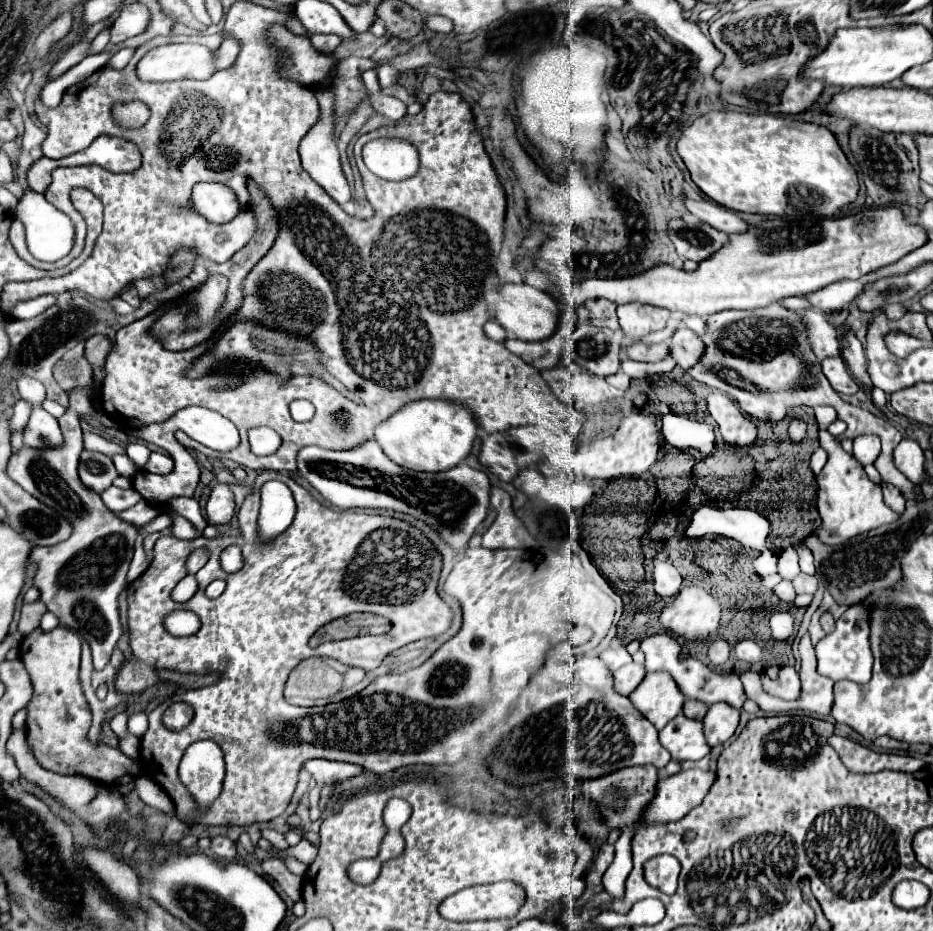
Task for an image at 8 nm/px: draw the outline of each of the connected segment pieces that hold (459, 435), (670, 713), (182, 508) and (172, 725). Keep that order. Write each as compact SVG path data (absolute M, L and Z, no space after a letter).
M454 400L408 402L374 428L374 438L396 464L424 472L440 472L458 466L470 454L476 434L478 422L472 410Z
M652 672L630 694L632 704L660 730L674 716L682 712L686 696L680 692L676 680L668 672Z
M178 496L178 498L170 498L166 502L166 510L178 514L178 516L184 516L186 520L190 520L200 532L206 528L206 522L204 522L204 516L200 512L200 506L196 502L196 498L184 498L184 496Z
M176 702L176 704L172 704L172 706L164 712L162 722L164 722L164 726L166 726L168 730L182 730L182 728L186 728L186 726L190 724L192 716L194 716L194 710L192 710L190 704Z

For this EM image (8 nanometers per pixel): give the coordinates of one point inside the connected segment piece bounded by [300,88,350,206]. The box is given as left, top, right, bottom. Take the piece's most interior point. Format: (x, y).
(319, 154)

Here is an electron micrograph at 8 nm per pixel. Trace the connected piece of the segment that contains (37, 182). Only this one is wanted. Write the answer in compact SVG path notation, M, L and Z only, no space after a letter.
M42 156L40 160L36 160L30 170L28 170L28 186L38 192L38 190L46 190L50 184L50 172L58 166L64 166L64 158L62 160L52 160Z

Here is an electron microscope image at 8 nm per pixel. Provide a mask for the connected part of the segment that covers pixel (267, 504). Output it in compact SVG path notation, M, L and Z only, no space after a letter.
M270 480L262 486L262 506L260 506L260 516L258 516L258 534L262 540L272 540L278 532L284 532L292 520L294 520L294 512L296 512L296 504L294 504L294 496L290 492L290 488L284 482L278 480Z

